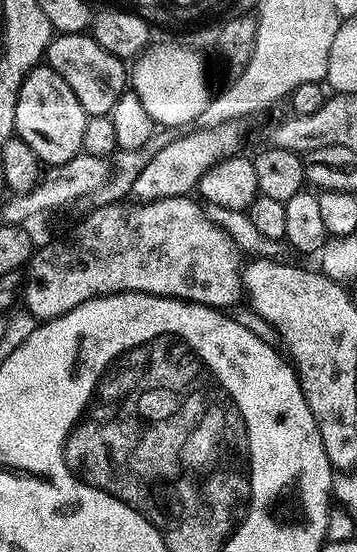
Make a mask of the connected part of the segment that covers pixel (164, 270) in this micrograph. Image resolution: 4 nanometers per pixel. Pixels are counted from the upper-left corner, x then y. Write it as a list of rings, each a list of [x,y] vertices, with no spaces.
[[[176,196],[150,204],[105,204],[95,209],[62,240],[53,240],[42,248],[40,245],[30,256],[23,272],[24,311],[44,322],[75,310],[91,298],[120,292],[171,296],[229,310],[243,296],[243,256],[229,235],[217,228],[194,200]]]

